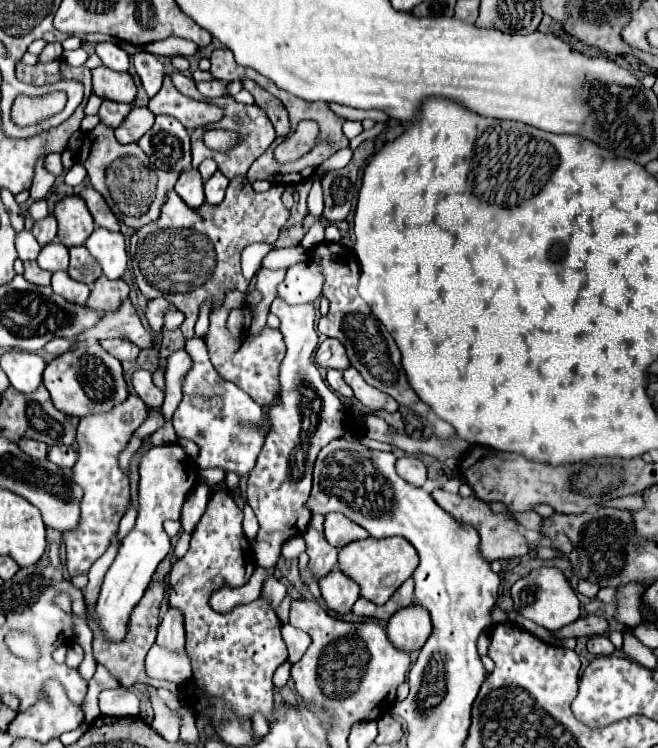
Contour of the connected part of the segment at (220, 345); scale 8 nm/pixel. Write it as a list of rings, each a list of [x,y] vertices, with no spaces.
[[[230,291],[226,293],[226,299],[220,307],[214,307],[210,313],[210,329],[204,337],[206,345],[208,345],[208,353],[210,353],[210,361],[214,365],[214,369],[218,371],[218,375],[226,381],[236,383],[240,389],[244,389],[258,405],[262,407],[270,407],[274,403],[274,399],[280,393],[280,383],[278,383],[278,367],[280,361],[284,359],[286,347],[282,341],[282,333],[278,329],[268,329],[264,327],[258,335],[254,337],[234,337],[228,329],[226,329],[226,321],[232,309],[242,309],[246,303],[246,295],[240,291]]]

